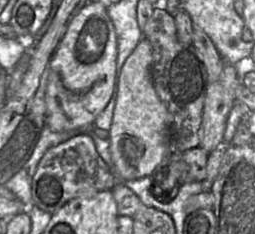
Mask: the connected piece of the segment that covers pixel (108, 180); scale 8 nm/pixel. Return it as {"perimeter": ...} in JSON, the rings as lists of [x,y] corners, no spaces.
{"perimeter":[[[81,133],[48,149],[41,158],[32,180],[32,199],[34,205],[52,215],[74,198],[112,191],[115,185],[116,178],[98,154],[93,139]]]}

